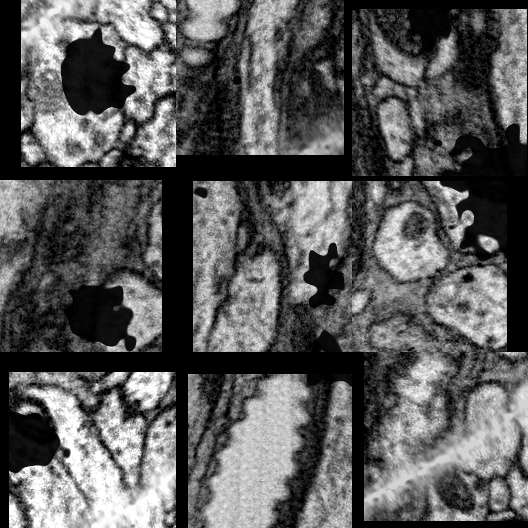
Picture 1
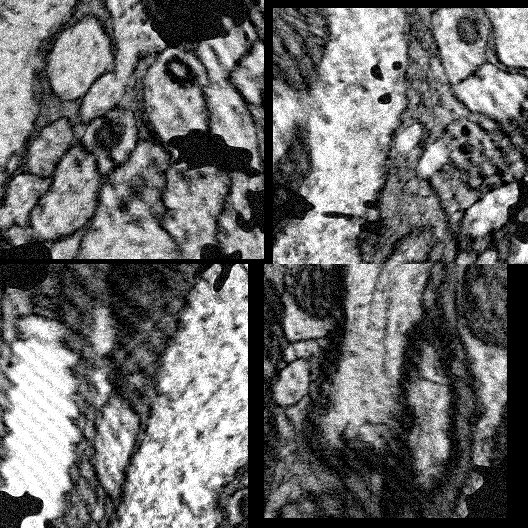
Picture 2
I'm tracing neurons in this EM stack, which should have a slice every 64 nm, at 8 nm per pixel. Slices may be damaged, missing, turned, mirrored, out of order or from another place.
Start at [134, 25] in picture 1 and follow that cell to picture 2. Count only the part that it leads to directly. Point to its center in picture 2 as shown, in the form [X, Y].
[173, 108]

